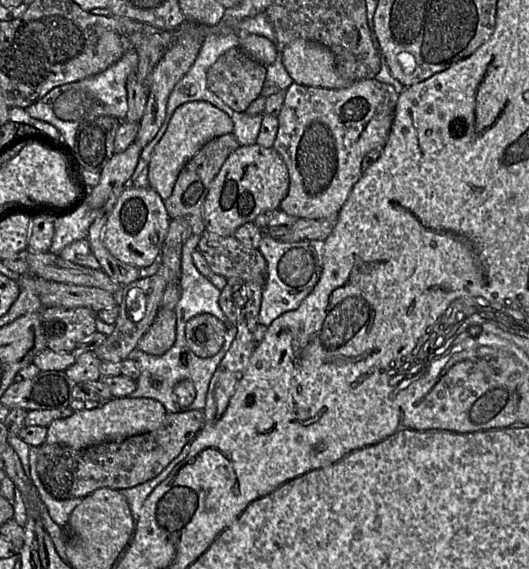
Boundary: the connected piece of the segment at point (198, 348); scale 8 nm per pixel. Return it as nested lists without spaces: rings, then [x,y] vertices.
[[[200,313],[188,320],[185,337],[189,349],[198,357],[208,358],[222,347],[227,325],[209,313]]]

